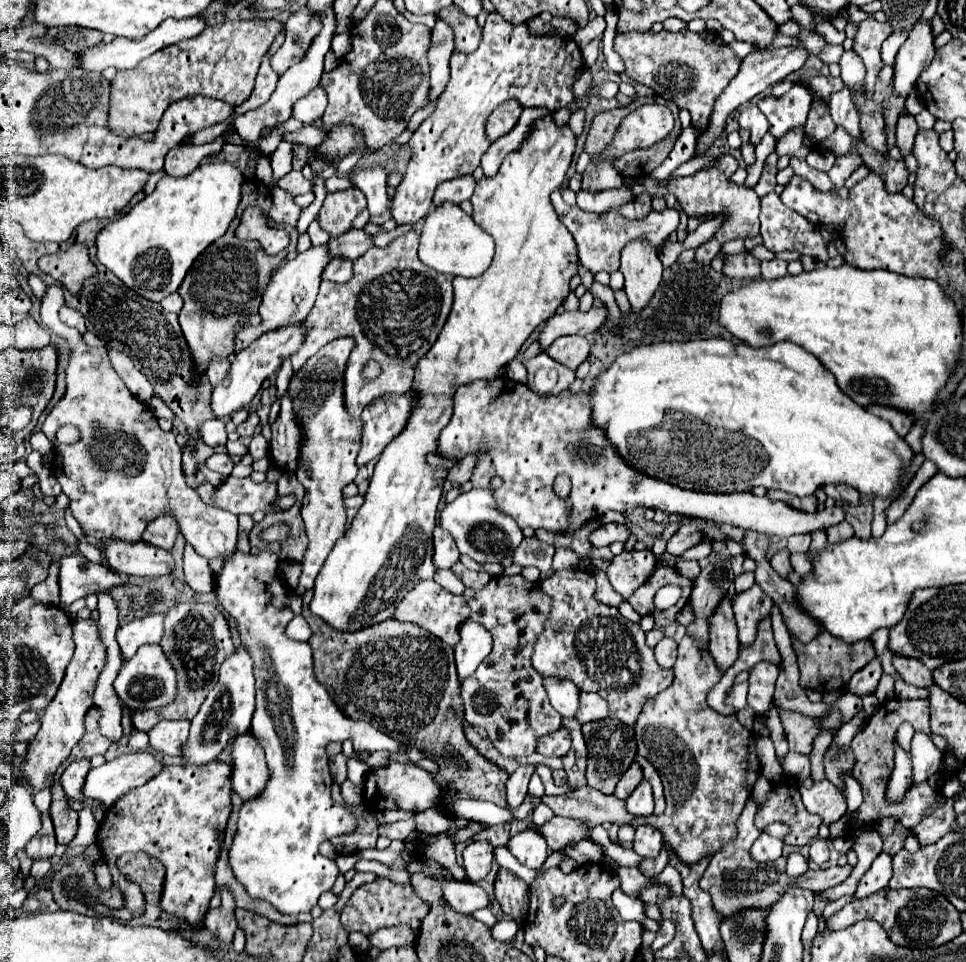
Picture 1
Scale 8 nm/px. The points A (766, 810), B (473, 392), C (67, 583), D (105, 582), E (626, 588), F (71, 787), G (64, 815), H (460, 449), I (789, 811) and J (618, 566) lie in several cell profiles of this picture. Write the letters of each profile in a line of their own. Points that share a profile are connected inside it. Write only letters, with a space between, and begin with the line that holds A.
A I
B H
C D
E J
F
G

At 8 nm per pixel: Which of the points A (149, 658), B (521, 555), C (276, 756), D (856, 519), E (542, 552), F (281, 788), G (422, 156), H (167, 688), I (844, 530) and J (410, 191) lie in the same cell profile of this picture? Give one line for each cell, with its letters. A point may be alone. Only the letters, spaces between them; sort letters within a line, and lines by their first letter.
A H
B E
C F
D
G J
I

